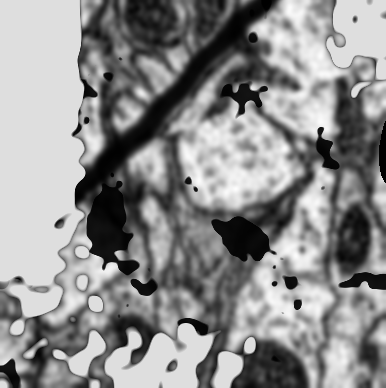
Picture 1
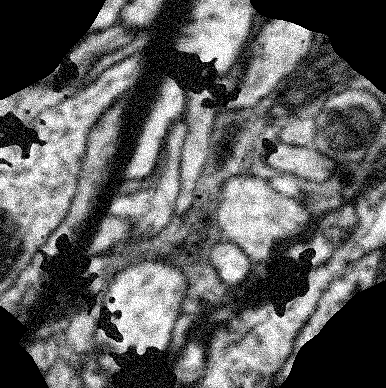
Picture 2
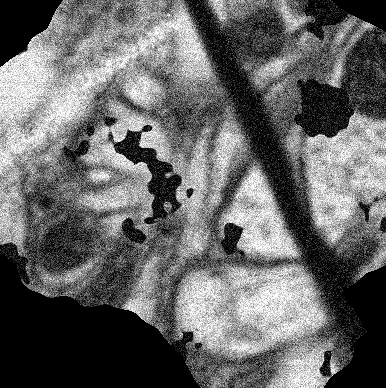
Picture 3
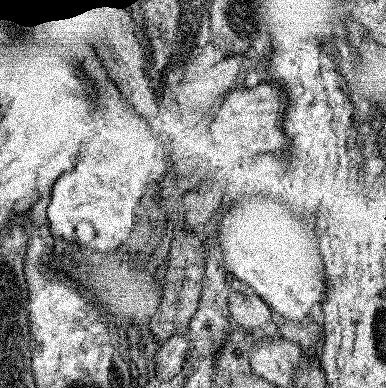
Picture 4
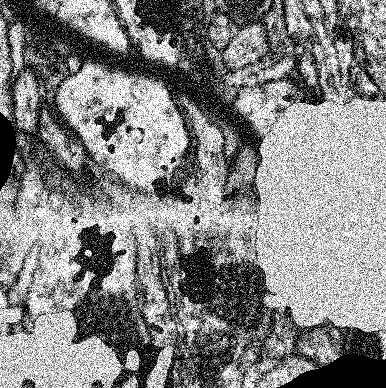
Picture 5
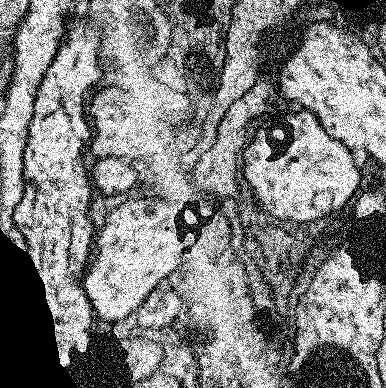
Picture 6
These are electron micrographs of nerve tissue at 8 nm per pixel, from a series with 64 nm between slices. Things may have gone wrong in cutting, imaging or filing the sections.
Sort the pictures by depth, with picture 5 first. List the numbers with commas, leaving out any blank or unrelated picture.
5, 2, 3, 1, 6, 4

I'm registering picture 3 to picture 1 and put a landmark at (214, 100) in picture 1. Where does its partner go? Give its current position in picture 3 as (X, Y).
(221, 205)

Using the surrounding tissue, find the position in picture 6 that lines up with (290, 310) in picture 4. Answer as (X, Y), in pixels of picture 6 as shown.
(122, 304)

